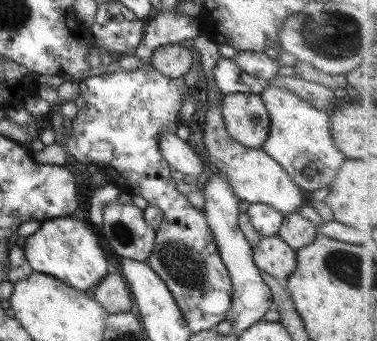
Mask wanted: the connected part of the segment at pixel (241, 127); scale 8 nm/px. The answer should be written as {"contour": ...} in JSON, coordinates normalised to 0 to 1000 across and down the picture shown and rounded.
{"contour":[[[599,276],[586,331],[602,387],[653,431],[695,431],[716,384],[719,352],[692,276]]]}

